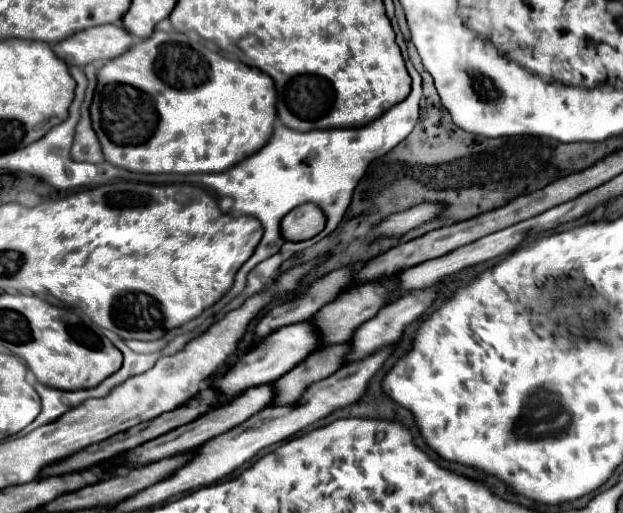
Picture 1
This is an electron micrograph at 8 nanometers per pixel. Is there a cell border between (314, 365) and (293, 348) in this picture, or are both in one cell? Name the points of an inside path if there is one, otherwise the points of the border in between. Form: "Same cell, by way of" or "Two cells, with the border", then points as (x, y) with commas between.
Two cells, with the border (274, 382), (280, 379), (282, 375), (287, 375), (288, 371), (291, 371), (298, 363), (303, 363), (312, 353), (315, 353), (320, 348)

